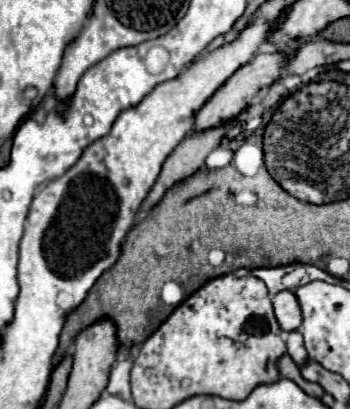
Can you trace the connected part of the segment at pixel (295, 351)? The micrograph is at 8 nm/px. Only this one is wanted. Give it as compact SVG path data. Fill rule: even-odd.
M298 330L290 332L286 344L288 344L288 354L292 356L292 360L294 360L298 366L302 366L302 364L308 360L308 354L306 354L306 348L304 348L304 338L302 338L302 334L300 334Z

